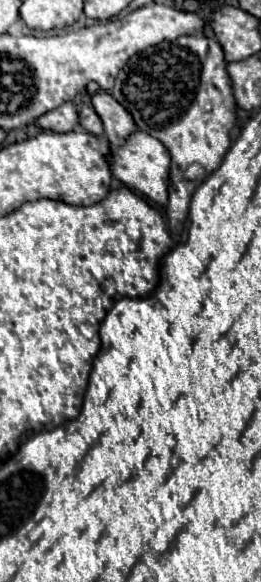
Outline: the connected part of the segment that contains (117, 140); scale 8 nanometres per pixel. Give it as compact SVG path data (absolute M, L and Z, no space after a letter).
M105 91L91 95L91 107L103 121L103 131L113 147L123 145L127 135L135 129L133 117Z

